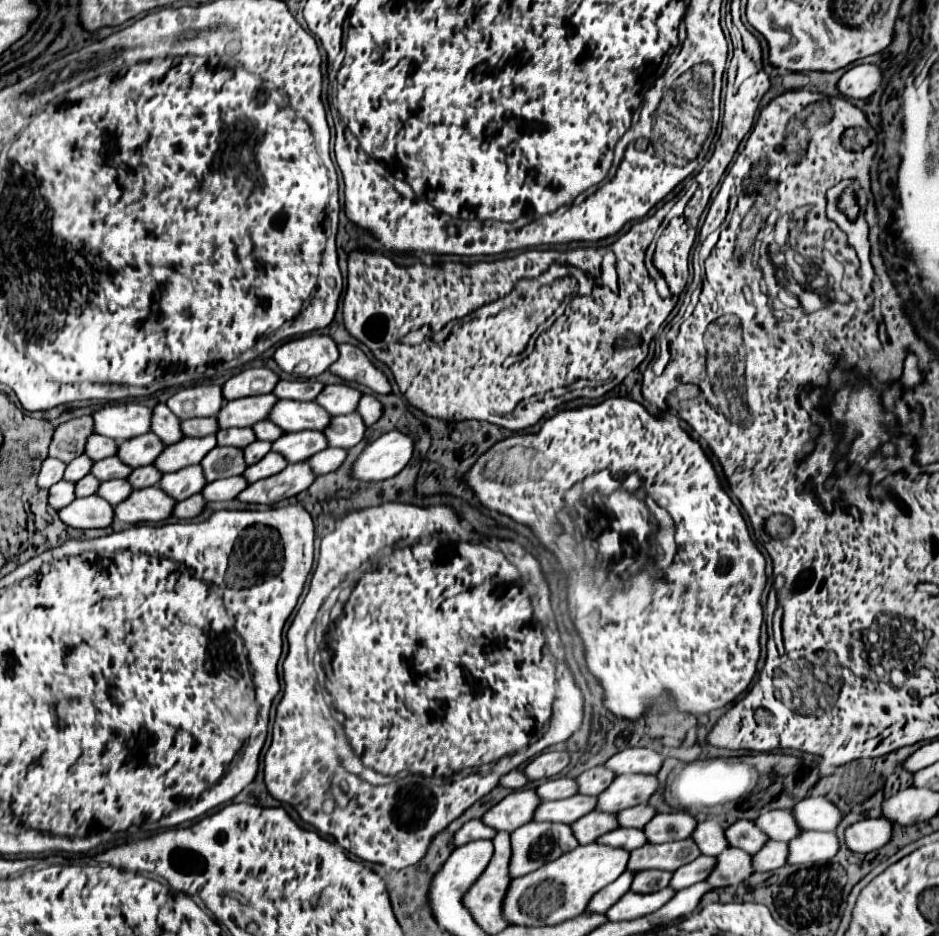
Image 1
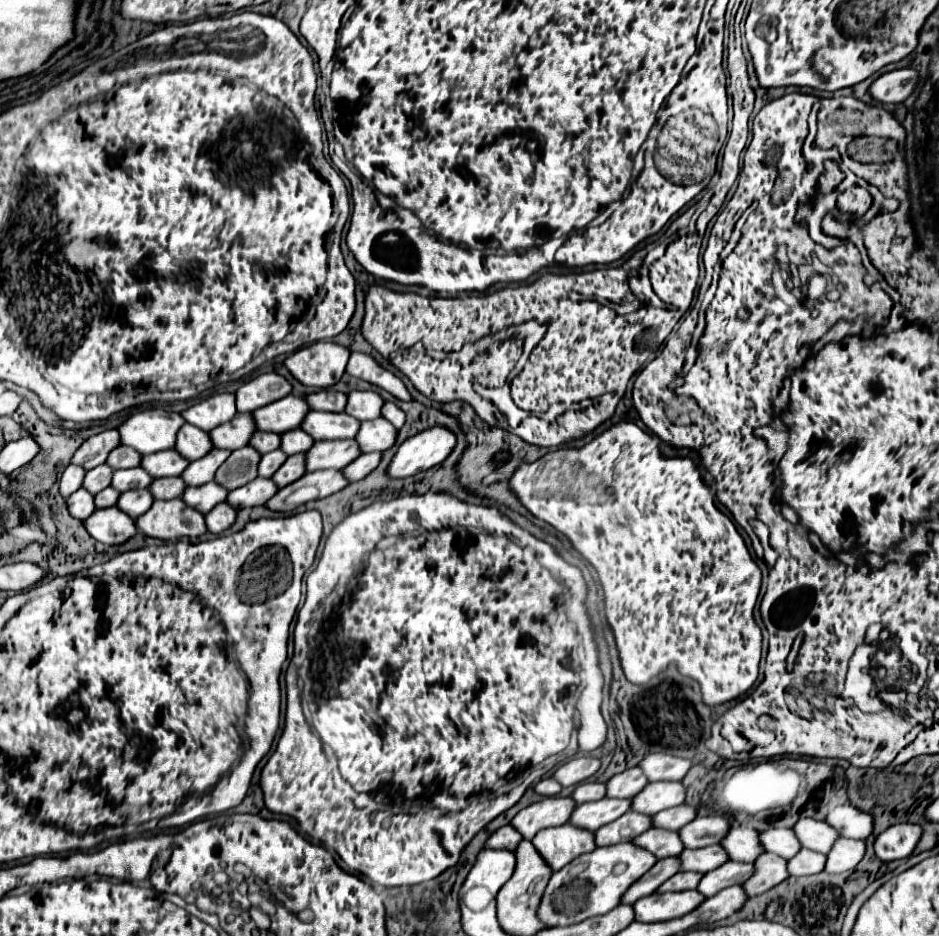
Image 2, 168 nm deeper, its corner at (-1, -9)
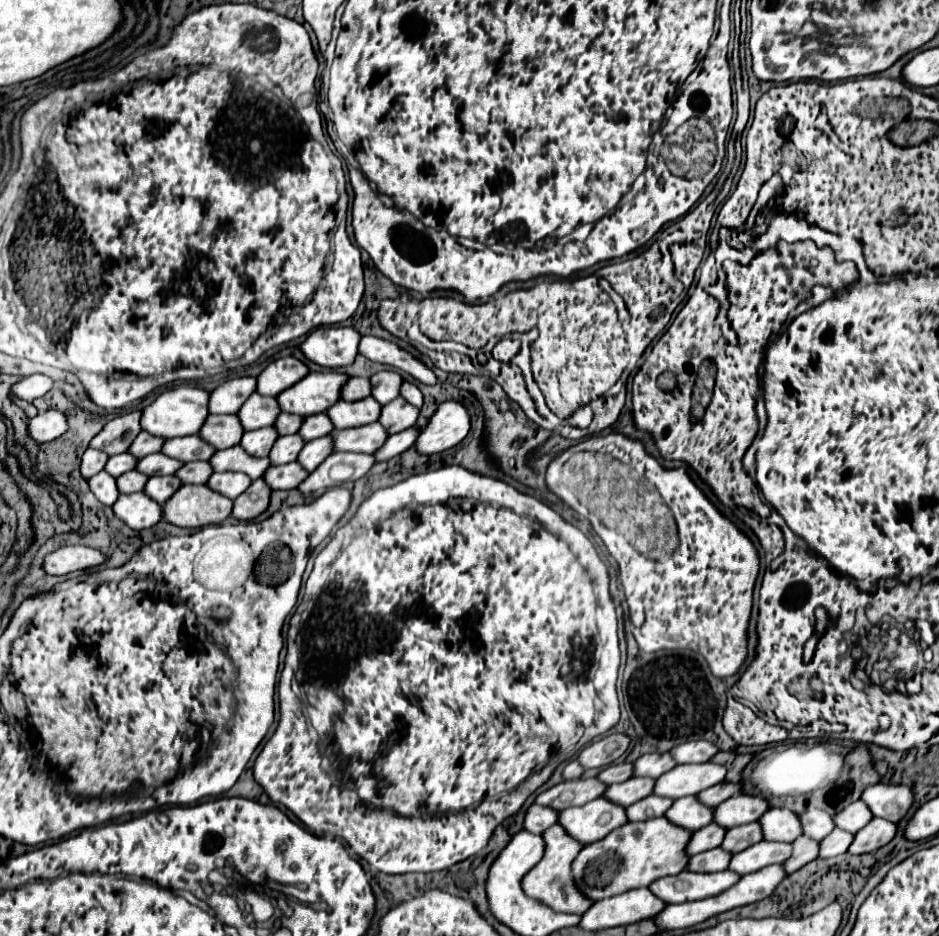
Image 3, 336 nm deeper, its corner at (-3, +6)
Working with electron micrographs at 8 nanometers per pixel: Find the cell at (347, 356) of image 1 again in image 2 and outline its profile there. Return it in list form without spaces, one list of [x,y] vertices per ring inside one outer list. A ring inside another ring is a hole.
[[[351,353],[347,369],[345,369],[351,377],[363,379],[371,385],[377,385],[385,391],[389,391],[393,397],[397,397],[399,401],[411,401],[411,395],[407,393],[403,381],[399,377],[395,377],[393,373],[389,373],[387,369],[383,369],[381,365],[377,365],[377,361],[371,355],[365,353]]]

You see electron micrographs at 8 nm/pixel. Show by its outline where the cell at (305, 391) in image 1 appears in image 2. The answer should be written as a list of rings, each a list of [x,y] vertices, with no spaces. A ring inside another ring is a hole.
[[[323,389],[323,391],[311,393],[311,395],[301,395],[301,397],[307,401],[307,405],[311,409],[317,409],[317,411],[341,413],[345,407],[345,393],[339,393],[333,389]]]

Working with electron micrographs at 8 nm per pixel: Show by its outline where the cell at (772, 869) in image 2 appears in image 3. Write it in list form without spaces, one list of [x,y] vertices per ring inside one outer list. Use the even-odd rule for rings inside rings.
[[[801,836],[801,840],[795,840],[793,848],[795,852],[791,854],[791,860],[785,862],[785,868],[789,874],[801,870],[805,864],[813,862],[819,856],[819,842],[809,836]]]

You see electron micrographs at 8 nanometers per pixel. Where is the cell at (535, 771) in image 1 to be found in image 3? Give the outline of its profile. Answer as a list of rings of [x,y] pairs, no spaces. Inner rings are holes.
[[[609,734],[585,746],[577,760],[583,762],[585,768],[603,768],[613,764],[617,758],[621,758],[627,752],[629,744],[631,744],[631,738],[627,734]]]

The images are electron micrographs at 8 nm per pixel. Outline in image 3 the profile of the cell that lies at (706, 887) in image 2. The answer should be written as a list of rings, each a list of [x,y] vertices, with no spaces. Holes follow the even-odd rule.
[[[759,842],[739,854],[733,856],[729,870],[733,872],[741,872],[743,874],[751,874],[757,872],[769,864],[777,864],[777,862],[785,862],[791,856],[791,844],[787,842]]]

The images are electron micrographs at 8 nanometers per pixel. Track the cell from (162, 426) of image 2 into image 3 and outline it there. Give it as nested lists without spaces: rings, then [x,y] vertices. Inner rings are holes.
[[[177,386],[171,390],[165,390],[153,404],[149,404],[143,410],[141,428],[153,436],[163,436],[165,440],[177,438],[177,436],[189,436],[199,434],[201,426],[205,424],[209,416],[209,392],[199,386]]]

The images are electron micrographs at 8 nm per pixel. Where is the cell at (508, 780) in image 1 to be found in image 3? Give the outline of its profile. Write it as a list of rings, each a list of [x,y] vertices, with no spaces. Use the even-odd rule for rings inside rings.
[[[571,760],[567,766],[565,766],[565,770],[563,770],[563,778],[565,780],[573,780],[573,778],[581,778],[581,774],[585,772],[585,768],[577,762],[577,760]]]

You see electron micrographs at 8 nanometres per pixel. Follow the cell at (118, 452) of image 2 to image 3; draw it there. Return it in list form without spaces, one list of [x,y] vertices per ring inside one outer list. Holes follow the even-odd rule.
[[[141,432],[141,434],[135,438],[135,442],[131,444],[129,452],[131,452],[133,456],[143,458],[143,456],[147,456],[147,454],[161,452],[163,444],[165,444],[163,438],[159,438],[159,436],[151,436],[151,434],[147,434],[147,432]]]

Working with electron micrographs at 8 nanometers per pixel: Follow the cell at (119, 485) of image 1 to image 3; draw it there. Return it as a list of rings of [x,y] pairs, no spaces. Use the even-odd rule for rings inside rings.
[[[151,476],[145,488],[145,494],[157,500],[159,504],[165,504],[181,486],[183,482],[177,476]]]

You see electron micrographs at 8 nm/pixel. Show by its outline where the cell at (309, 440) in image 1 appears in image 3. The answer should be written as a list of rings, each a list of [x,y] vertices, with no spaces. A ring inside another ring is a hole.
[[[379,422],[367,424],[363,428],[333,430],[331,434],[335,436],[335,450],[355,452],[355,454],[373,454],[373,452],[377,452],[389,436],[387,430]]]

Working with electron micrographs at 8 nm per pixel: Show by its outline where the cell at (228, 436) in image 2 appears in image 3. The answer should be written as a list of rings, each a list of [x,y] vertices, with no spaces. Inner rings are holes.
[[[253,392],[253,396],[239,410],[239,418],[241,418],[241,424],[245,430],[273,426],[279,414],[281,414],[281,410],[279,410],[277,400],[269,398],[269,396],[261,396],[257,392]]]

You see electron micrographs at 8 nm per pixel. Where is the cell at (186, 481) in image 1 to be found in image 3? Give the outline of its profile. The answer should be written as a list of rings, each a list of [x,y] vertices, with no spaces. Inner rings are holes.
[[[221,472],[221,474],[211,476],[207,484],[215,488],[215,492],[223,492],[223,496],[237,498],[251,486],[251,478],[241,472]]]

